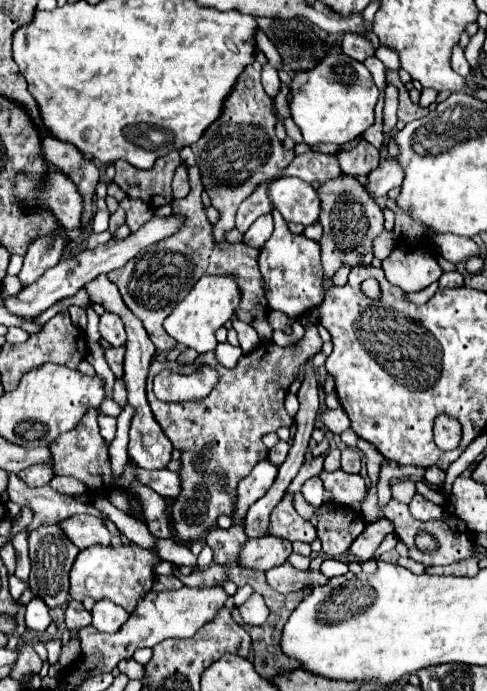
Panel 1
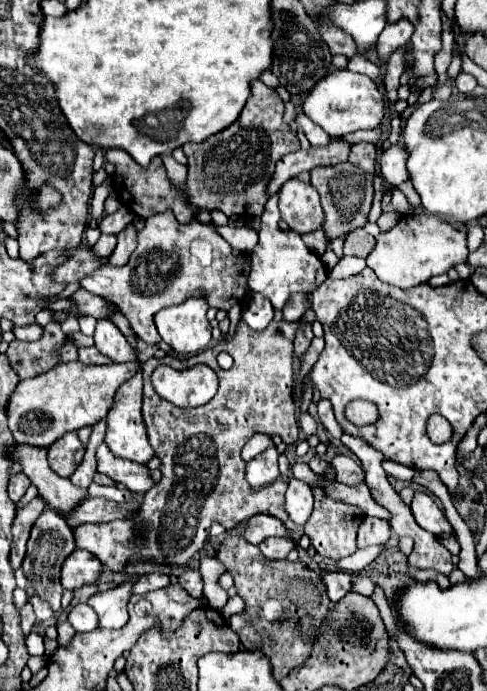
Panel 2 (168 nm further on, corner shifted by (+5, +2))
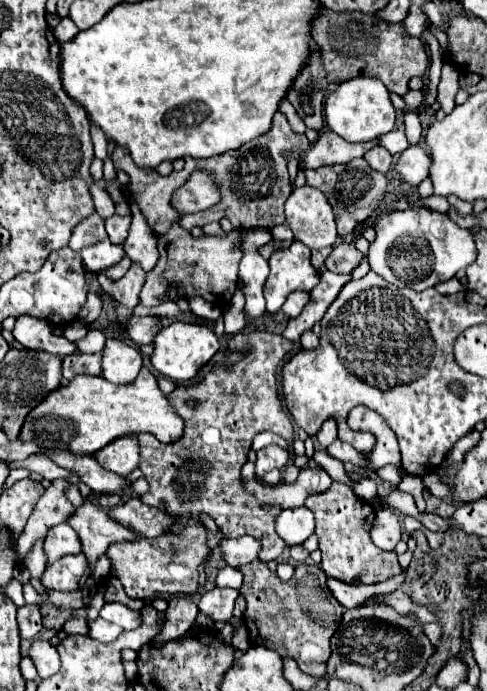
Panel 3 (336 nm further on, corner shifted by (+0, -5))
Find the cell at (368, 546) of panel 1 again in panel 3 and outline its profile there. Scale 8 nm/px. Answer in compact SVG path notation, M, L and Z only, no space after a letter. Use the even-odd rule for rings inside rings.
M384 508L380 514L376 514L370 536L372 536L372 542L380 550L394 550L396 544L400 542L400 536L402 536L400 520L396 516L392 516L390 510Z

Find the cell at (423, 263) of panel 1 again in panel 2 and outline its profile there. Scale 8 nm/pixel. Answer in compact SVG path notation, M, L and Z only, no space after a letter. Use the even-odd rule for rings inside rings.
M413 209L411 213L403 215L393 229L375 237L375 247L365 261L367 267L371 267L381 281L401 289L409 289L427 283L435 275L447 273L459 263L465 263L467 253L469 249L465 227L455 227L445 219Z

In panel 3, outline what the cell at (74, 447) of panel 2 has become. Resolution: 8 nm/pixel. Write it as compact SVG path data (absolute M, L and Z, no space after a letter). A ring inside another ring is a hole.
M66 478L52 480L52 484L40 496L38 504L28 518L28 524L26 524L24 532L16 540L16 552L18 552L18 562L20 564L24 562L26 554L32 550L32 546L38 540L42 540L52 526L64 522L74 512L74 506L66 498L66 488L68 486L70 486L70 482Z

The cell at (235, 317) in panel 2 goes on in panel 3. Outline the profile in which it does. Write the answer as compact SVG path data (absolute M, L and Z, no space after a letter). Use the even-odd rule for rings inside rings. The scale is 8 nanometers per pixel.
M294 240L288 248L280 248L270 256L270 274L264 282L266 310L278 312L286 302L288 294L296 290L310 292L320 274L310 264L310 248Z

